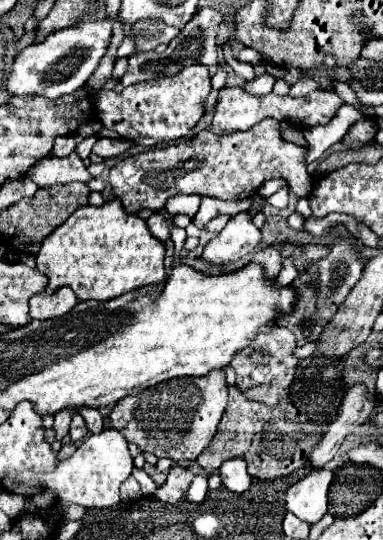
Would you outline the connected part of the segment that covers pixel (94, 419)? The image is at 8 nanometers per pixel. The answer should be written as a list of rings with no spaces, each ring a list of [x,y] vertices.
[[[80,407],[78,413],[84,417],[88,431],[92,431],[92,433],[102,431],[102,421],[104,421],[104,417],[102,417],[102,413],[100,413],[98,409],[94,409],[94,407]]]

